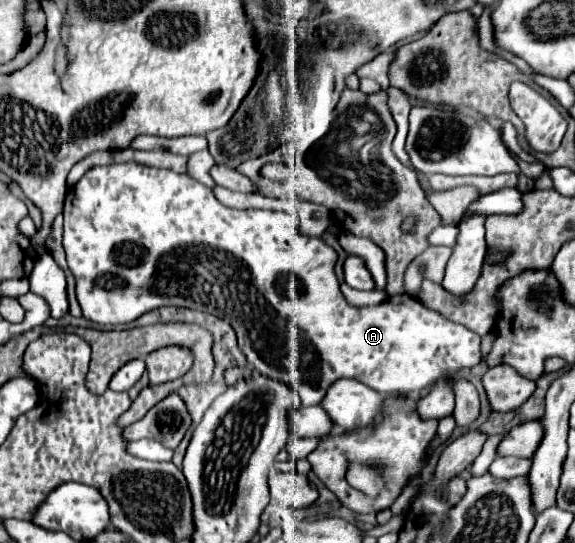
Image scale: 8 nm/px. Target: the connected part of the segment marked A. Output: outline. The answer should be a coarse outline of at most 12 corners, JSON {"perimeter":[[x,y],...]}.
{"perimeter":[[90,168],[66,194],[84,318],[224,316],[320,404],[482,360],[410,294],[350,306],[296,214],[186,174]]}

